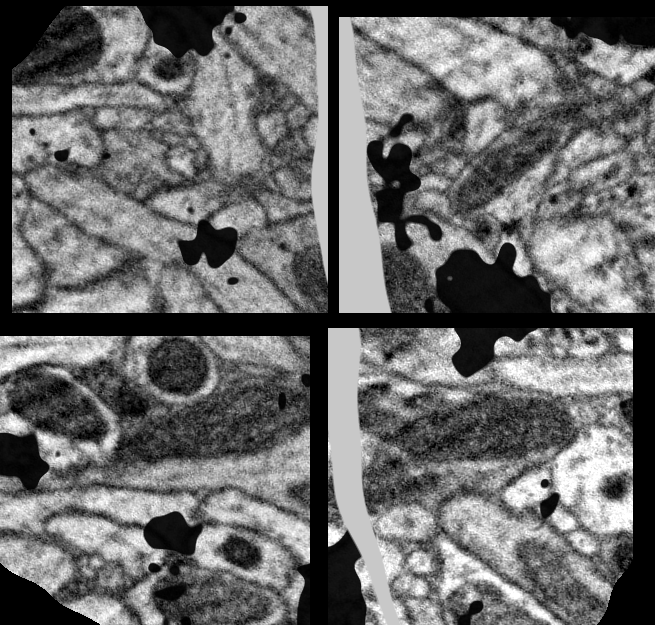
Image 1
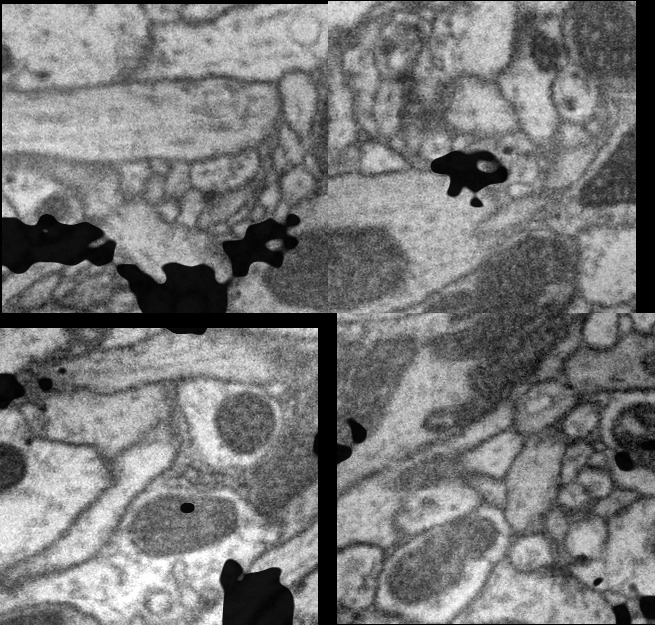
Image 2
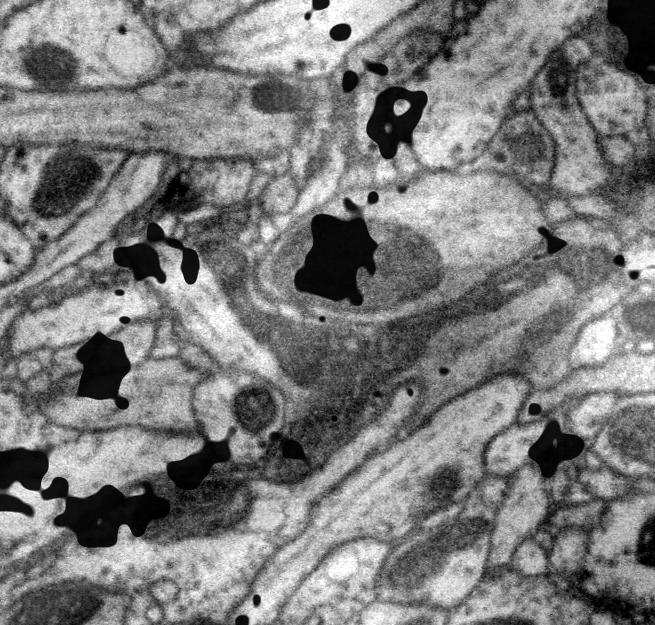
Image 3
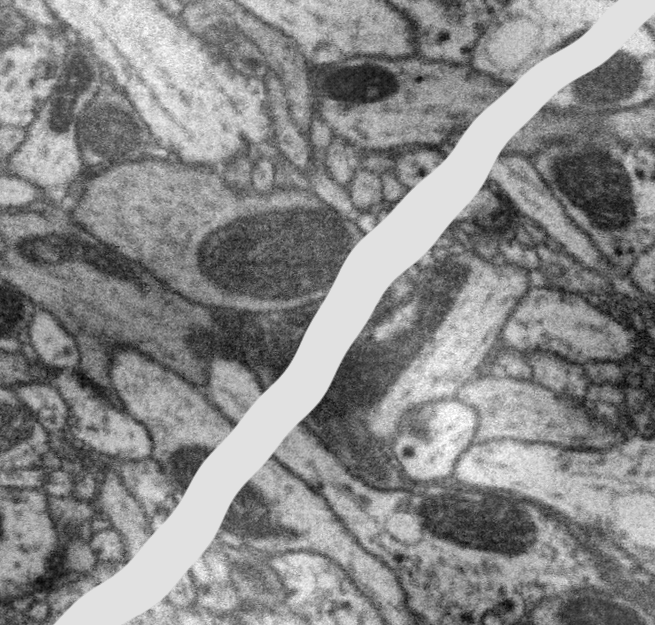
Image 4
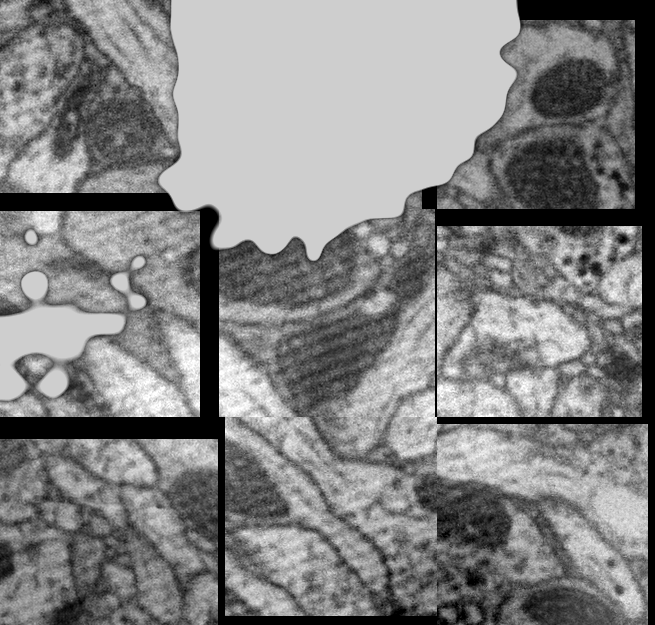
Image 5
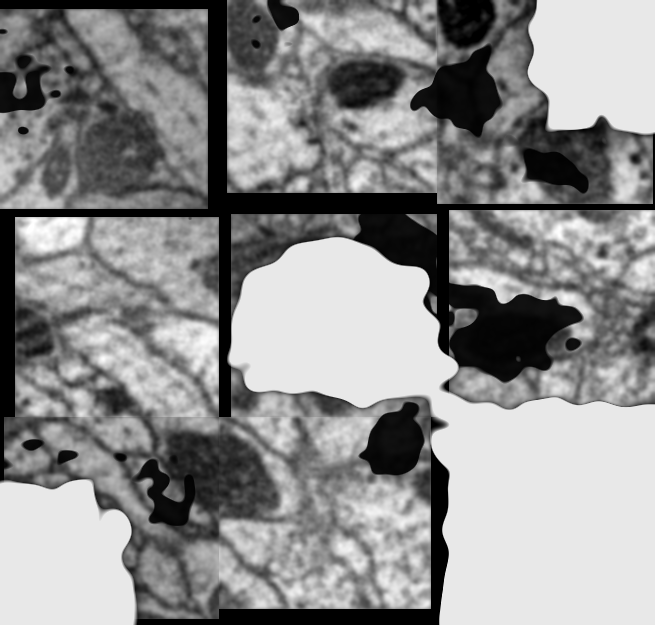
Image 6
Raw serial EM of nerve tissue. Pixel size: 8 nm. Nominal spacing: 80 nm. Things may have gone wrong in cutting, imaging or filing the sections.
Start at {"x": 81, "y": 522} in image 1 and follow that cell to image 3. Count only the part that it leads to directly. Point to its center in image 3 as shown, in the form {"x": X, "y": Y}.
{"x": 344, "y": 585}

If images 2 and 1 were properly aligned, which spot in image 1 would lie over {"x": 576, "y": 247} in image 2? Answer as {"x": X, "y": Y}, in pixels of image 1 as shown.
{"x": 581, "y": 439}

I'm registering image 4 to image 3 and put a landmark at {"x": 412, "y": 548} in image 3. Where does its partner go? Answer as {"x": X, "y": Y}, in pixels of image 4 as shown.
{"x": 261, "y": 565}

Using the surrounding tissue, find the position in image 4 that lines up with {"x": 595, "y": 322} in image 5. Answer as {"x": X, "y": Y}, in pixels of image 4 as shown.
{"x": 625, "y": 319}

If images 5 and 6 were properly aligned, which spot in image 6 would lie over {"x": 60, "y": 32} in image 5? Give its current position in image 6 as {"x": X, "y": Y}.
{"x": 56, "y": 57}

